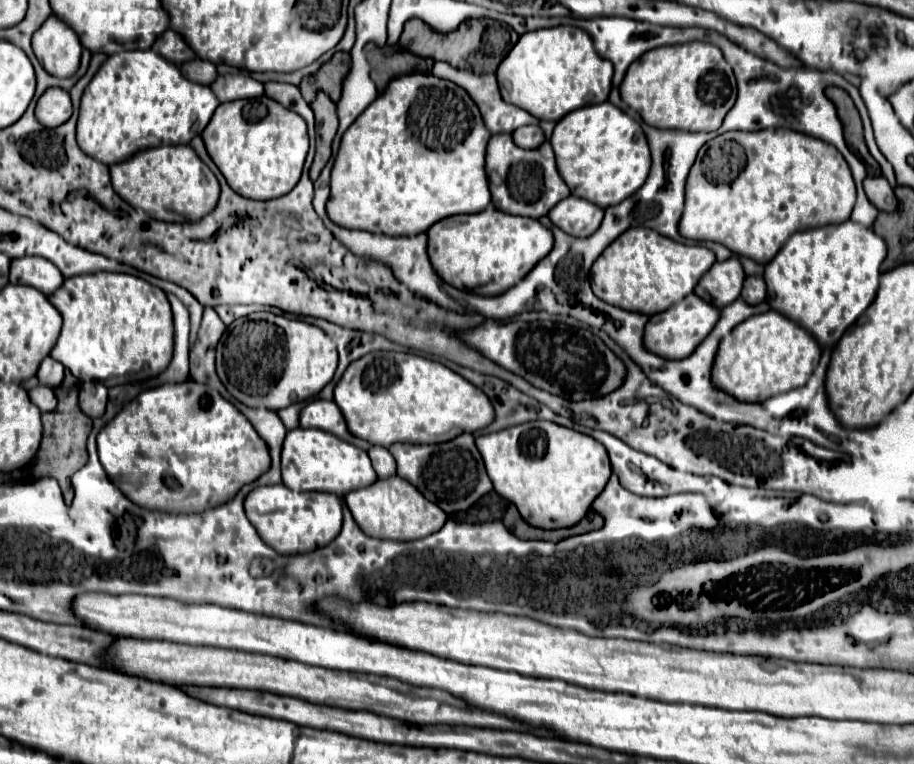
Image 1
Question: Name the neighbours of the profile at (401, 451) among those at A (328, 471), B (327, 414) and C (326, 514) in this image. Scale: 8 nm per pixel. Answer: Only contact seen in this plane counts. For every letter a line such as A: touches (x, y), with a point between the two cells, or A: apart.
A: apart
B: apart
C: apart

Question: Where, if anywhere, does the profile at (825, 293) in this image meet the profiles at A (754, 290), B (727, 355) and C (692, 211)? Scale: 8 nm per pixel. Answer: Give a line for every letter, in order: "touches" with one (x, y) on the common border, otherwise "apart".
A: touches (765, 286)
B: touches (801, 326)
C: touches (804, 230)

